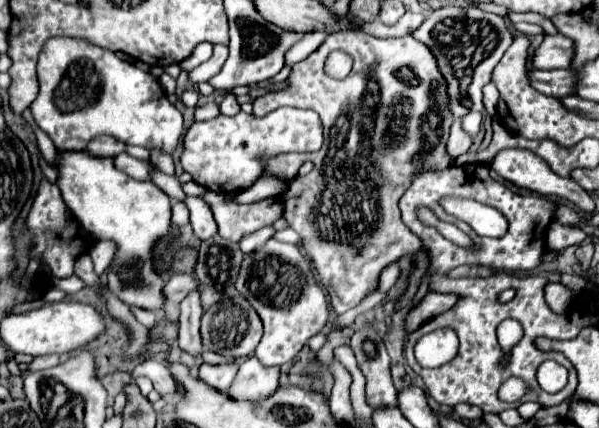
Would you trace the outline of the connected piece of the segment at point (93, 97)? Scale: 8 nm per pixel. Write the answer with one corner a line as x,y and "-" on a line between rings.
53,37
45,43
39,55
37,75
39,75
39,95
29,109
39,129
51,137
57,151
85,151
91,139
109,135
125,145
139,145
149,151
159,149
167,155
175,153
183,133
181,113
175,109
175,105
169,103
165,89
151,73
145,73
139,67
121,61
113,51
101,49
81,39

